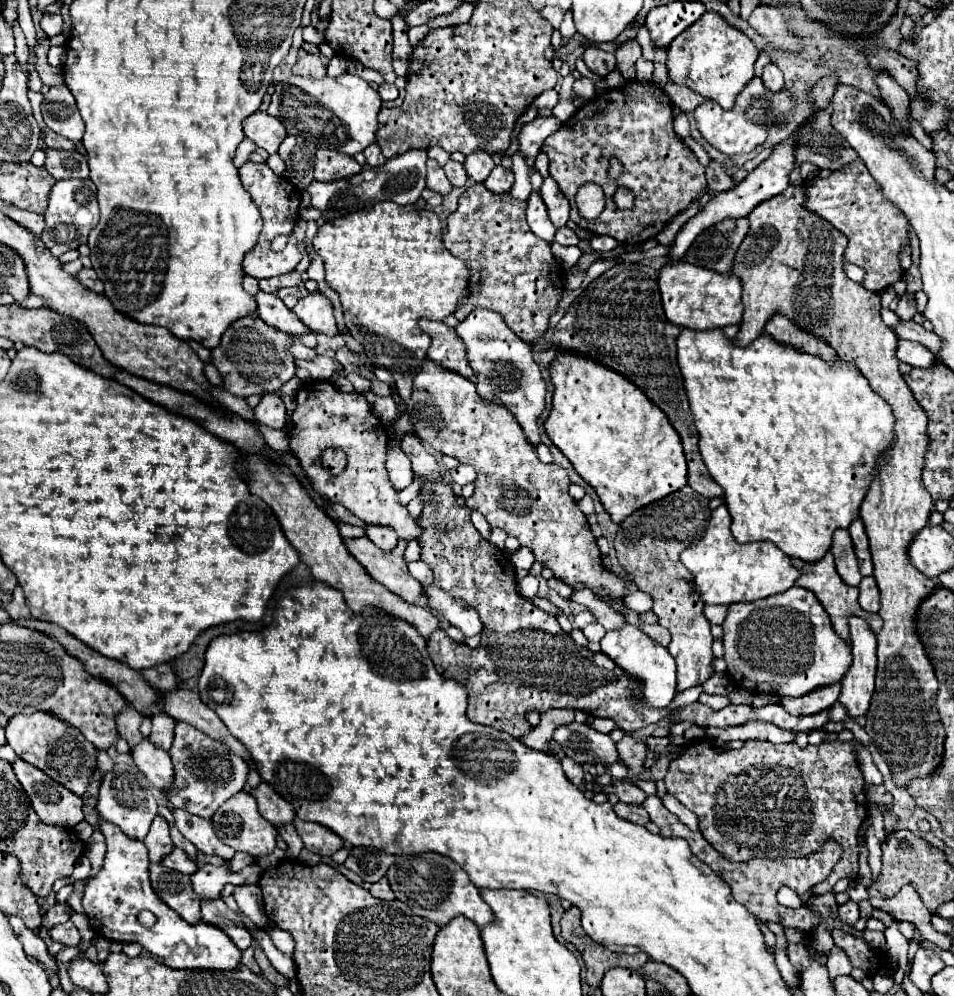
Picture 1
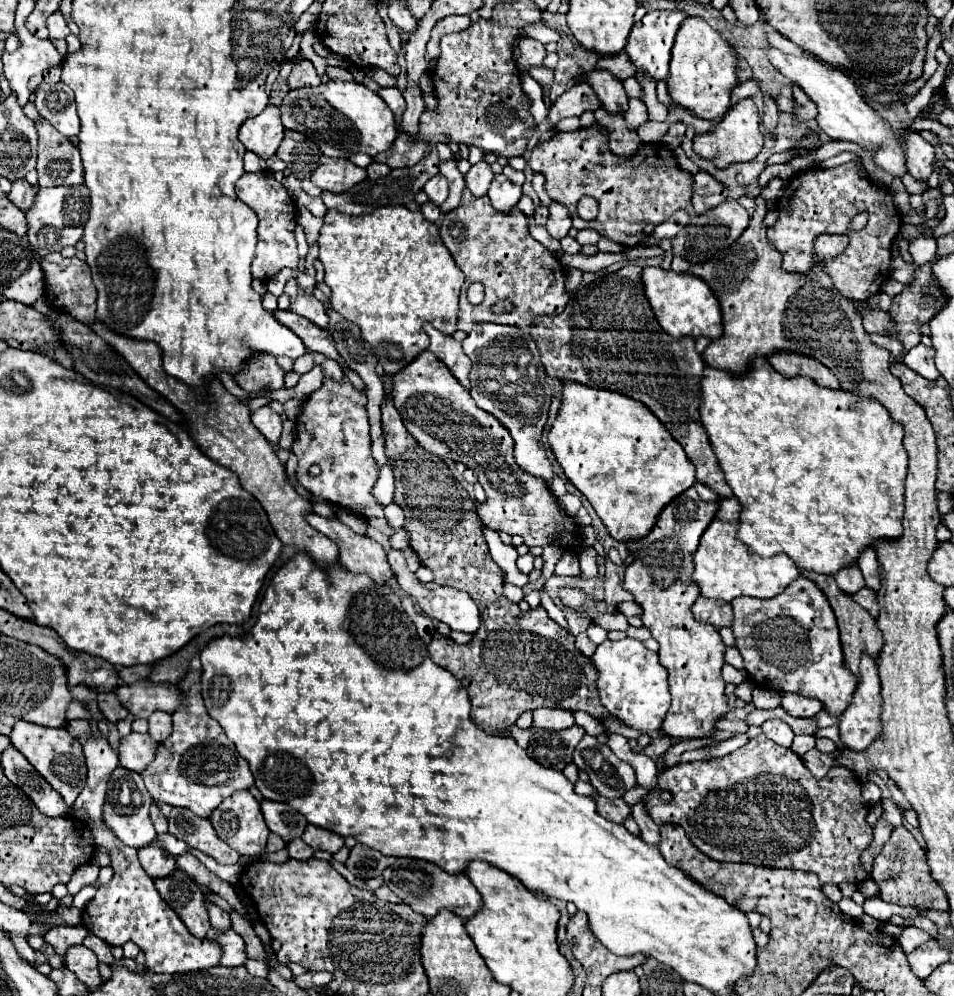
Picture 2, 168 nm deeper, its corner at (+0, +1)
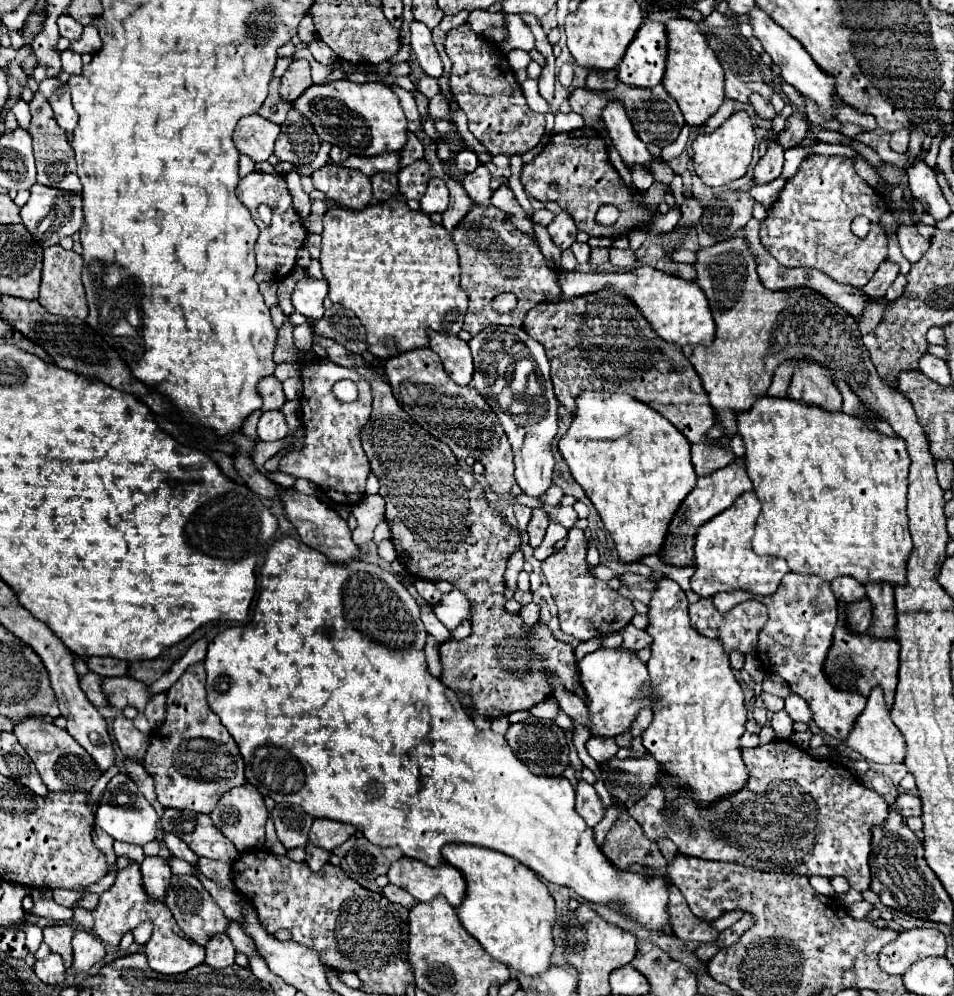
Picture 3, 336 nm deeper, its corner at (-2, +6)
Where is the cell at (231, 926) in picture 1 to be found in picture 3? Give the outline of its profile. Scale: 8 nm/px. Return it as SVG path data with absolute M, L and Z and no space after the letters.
M216 934L208 944L206 944L206 958L204 958L204 964L210 966L210 968L228 968L234 964L234 946L232 942L228 940L226 934Z

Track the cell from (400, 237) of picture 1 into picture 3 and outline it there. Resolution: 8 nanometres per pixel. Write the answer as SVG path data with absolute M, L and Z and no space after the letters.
M388 200L388 202L380 202L380 204L370 204L368 208L364 208L362 212L352 212L348 208L330 208L324 216L324 232L322 232L322 254L320 254L320 264L322 264L322 272L324 278L328 280L330 286L330 300L342 304L344 308L350 308L358 320L362 322L362 326L366 328L366 340L368 340L368 350L378 356L378 358L388 358L388 356L398 356L402 352L414 350L414 348L426 348L426 330L432 328L436 332L446 332L446 334L458 334L462 330L464 324L464 316L468 310L468 294L460 288L460 266L458 266L458 254L456 254L456 246L452 236L448 234L446 228L432 224L432 220L428 218L428 214L424 212L414 212L406 206L406 202L402 200Z

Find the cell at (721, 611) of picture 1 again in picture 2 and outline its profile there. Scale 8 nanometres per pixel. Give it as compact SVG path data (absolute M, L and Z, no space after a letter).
M698 597L692 613L698 621L702 623L710 623L714 627L728 627L732 621L732 605L722 601L722 599L706 599L706 597Z

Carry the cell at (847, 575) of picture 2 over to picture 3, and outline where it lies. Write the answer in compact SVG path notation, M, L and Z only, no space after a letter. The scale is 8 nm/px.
M842 576L842 578L832 580L832 592L834 592L836 600L844 602L844 604L850 604L850 602L856 602L856 600L864 598L862 584L858 584L850 576Z

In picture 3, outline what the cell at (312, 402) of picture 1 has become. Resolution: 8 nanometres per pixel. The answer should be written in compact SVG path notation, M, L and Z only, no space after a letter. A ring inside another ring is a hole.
M316 358L302 366L302 426L306 430L306 446L298 454L286 454L278 470L294 478L306 478L320 486L338 504L358 504L364 498L364 486L370 476L370 464L362 450L358 432L368 422L372 410L370 384L356 372L332 364L330 360ZM338 380L352 380L358 388L358 400L340 402L330 390Z

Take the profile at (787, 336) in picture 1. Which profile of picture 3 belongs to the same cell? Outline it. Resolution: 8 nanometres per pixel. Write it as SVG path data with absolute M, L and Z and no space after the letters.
M800 362L798 370L792 376L788 396L800 404L818 406L828 412L842 410L842 396L830 376L824 368L810 362Z

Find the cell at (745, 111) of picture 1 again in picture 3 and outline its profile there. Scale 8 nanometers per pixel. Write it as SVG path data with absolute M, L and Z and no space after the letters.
M736 112L720 128L716 128L712 134L698 136L694 140L694 144L692 144L692 148L694 148L694 158L692 158L694 172L710 188L730 184L746 174L746 170L752 162L754 146L756 146L756 136L754 136L750 116L746 112Z

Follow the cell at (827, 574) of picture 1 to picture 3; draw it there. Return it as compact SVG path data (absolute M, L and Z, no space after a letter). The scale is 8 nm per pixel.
M842 624L834 630L832 648L828 650L828 656L824 660L824 674L828 674L828 680L834 688L846 690L846 692L860 692L864 698L868 698L868 692L872 688L882 688L886 708L892 708L894 692L896 692L896 668L898 668L898 644L896 640L874 640L868 634L852 634Z

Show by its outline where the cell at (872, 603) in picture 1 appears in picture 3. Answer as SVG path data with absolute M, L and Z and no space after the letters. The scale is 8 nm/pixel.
M864 598L862 602L854 602L846 606L846 622L850 626L850 632L866 634L870 622L872 622L872 606Z

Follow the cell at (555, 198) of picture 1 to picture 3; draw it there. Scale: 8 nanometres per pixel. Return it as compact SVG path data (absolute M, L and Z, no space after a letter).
M560 212L552 224L548 226L548 234L552 238L552 242L560 248L560 250L566 250L570 248L574 242L576 242L576 224L572 222L572 218L568 216L568 212Z

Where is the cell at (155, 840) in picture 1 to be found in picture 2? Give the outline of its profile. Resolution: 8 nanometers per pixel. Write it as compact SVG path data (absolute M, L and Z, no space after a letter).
M158 841L138 849L138 857L140 857L140 863L142 863L144 871L154 879L156 877L166 877L176 869L176 859L168 851L164 851Z

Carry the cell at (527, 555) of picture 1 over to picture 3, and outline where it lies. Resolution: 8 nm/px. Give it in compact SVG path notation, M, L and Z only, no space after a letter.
M570 528L564 548L554 552L542 562L542 572L552 590L552 598L558 606L560 628L564 634L574 636L580 642L586 642L590 638L602 638L612 632L620 632L624 626L630 624L632 616L636 614L632 600L610 590L606 582L592 578L589 572L590 566L586 562L586 550L588 550L588 540L584 532L578 528Z

